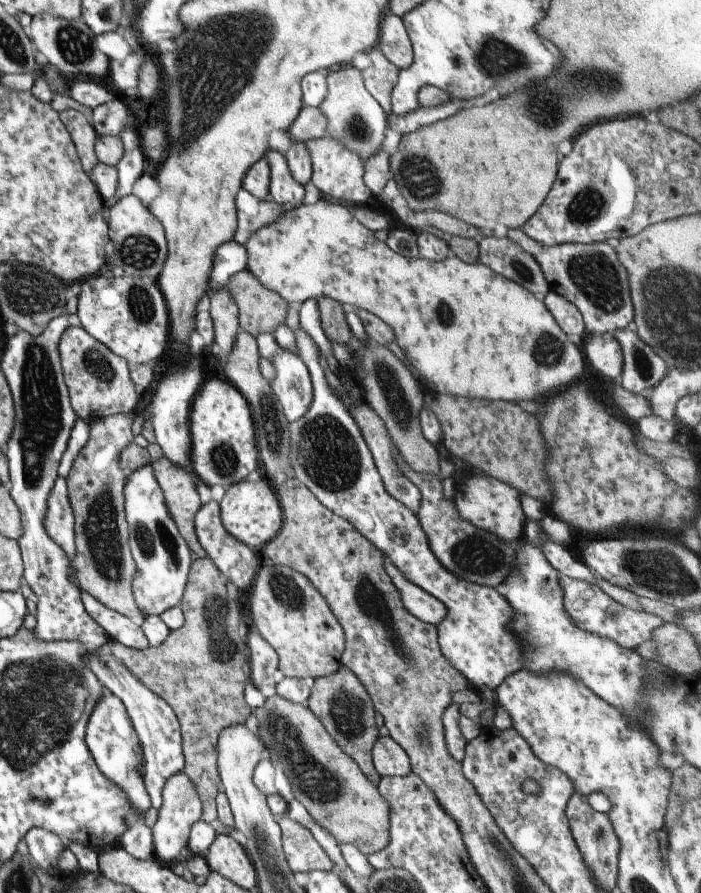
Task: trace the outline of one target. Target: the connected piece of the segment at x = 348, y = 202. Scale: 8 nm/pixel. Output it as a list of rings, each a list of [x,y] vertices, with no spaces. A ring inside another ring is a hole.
[[[330,136],[312,138],[308,140],[306,150],[310,154],[311,181],[326,200],[341,202],[344,206],[353,208],[365,206],[368,199],[374,197],[363,182],[365,171],[360,156],[348,150],[343,142]]]

